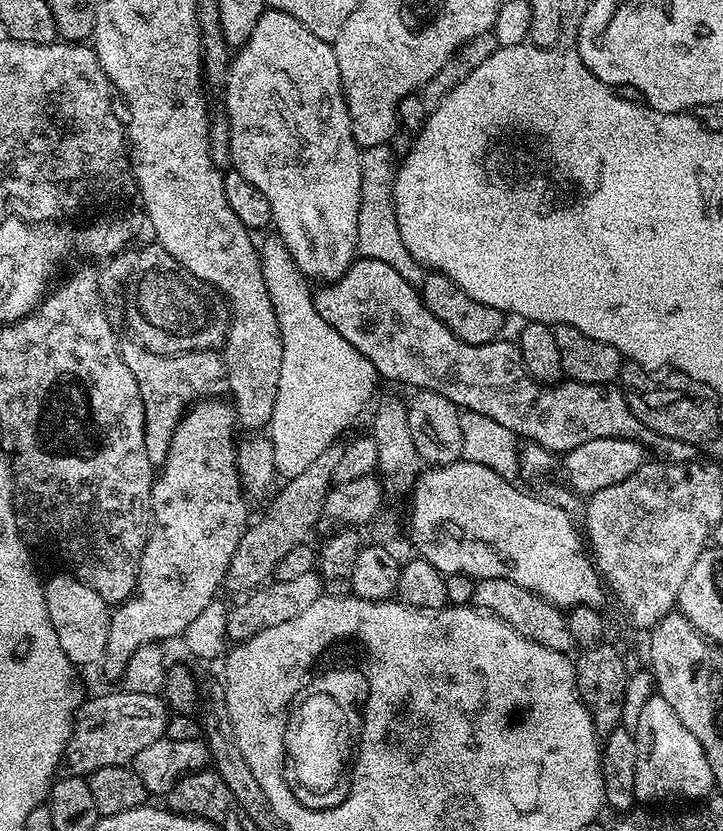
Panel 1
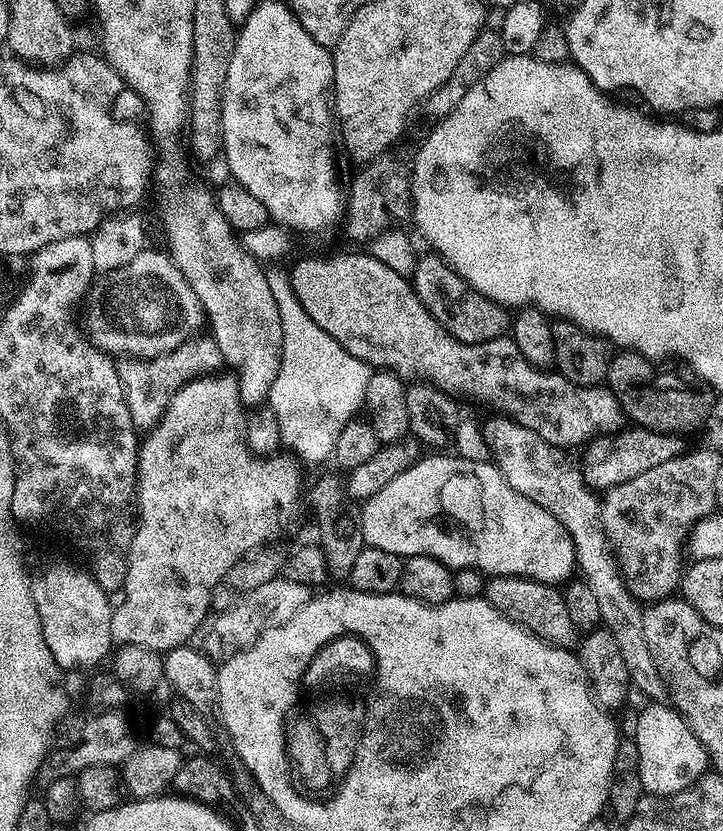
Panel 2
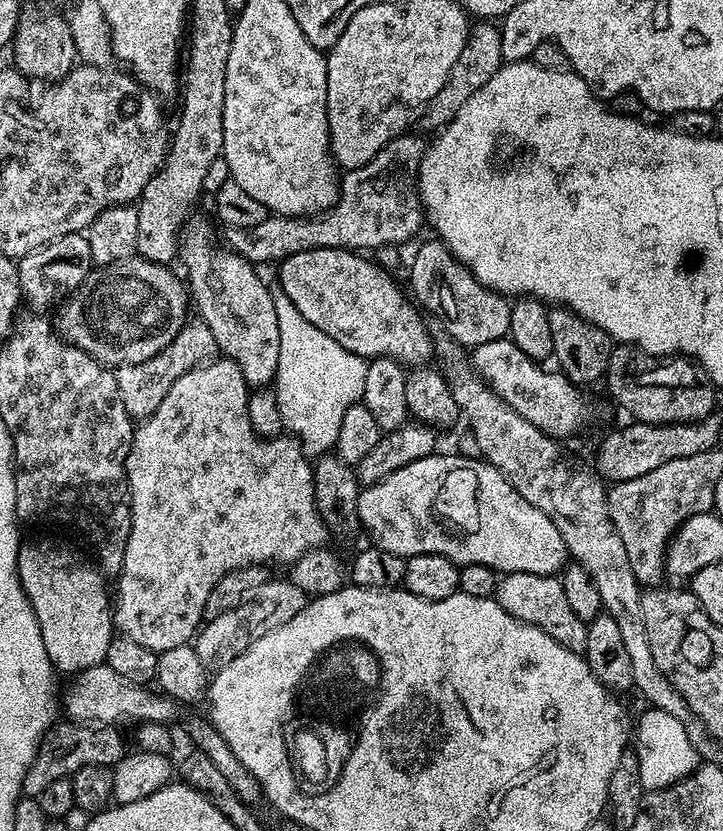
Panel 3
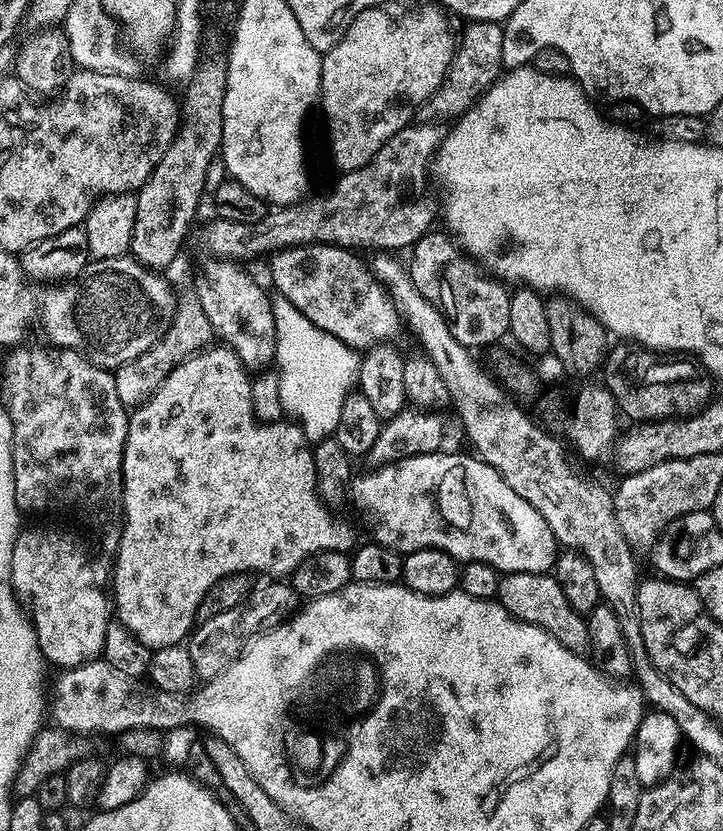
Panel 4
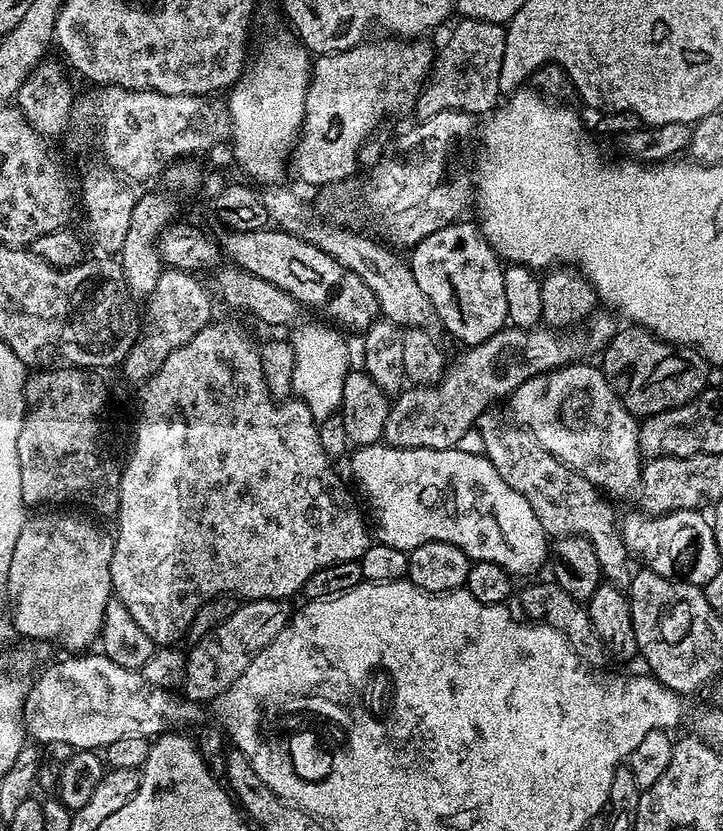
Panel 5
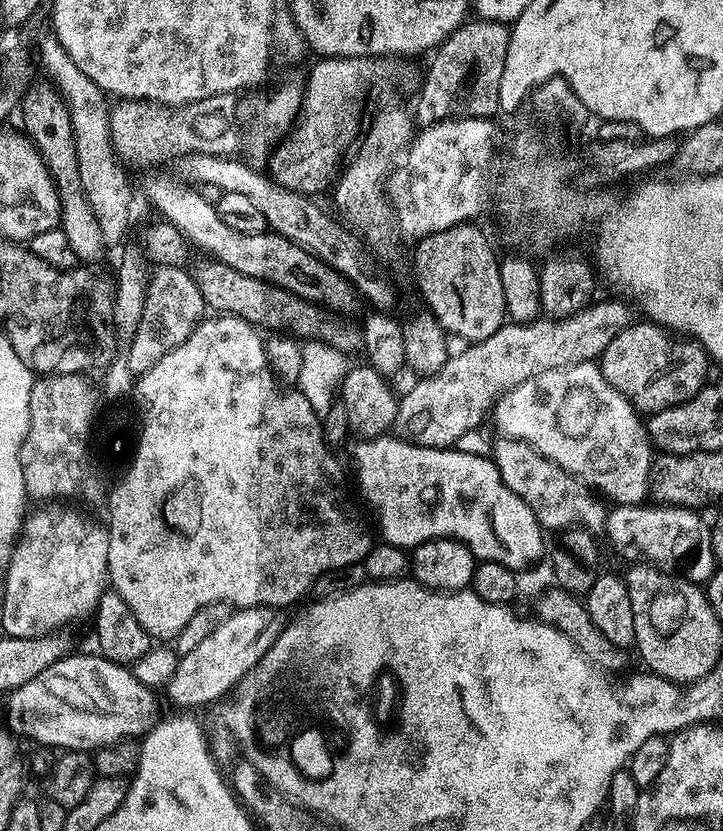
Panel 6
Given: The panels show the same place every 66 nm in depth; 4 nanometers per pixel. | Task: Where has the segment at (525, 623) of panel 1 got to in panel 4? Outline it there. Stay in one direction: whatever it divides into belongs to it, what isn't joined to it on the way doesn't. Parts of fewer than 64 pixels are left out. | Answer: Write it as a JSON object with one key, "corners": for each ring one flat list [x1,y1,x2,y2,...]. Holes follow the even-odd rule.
{"corners":[[510,572,500,577,500,595,498,602,515,620,526,622,530,626,538,626,546,630,566,650,587,657,592,651,592,639,588,629,588,621,581,613,566,602,566,594,562,594,562,586,558,586,555,575,547,572]]}

